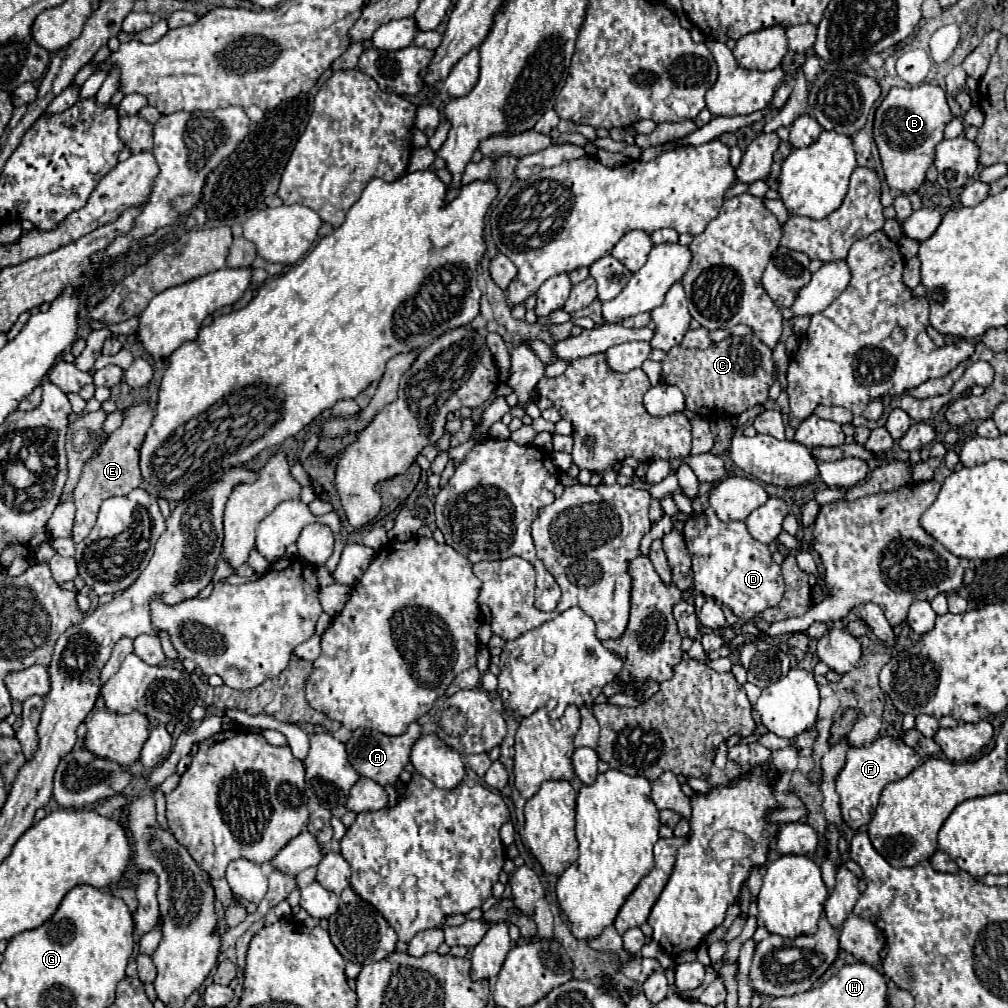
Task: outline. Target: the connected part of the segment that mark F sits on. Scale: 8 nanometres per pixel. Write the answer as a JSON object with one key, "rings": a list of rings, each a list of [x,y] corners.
{"rings":[[[878,736],[868,746],[860,746],[860,748],[850,746],[844,768],[836,778],[836,792],[840,796],[840,810],[842,810],[844,822],[854,830],[860,830],[862,826],[866,826],[874,816],[874,810],[884,786],[908,776],[920,764],[922,764],[922,758],[918,756],[918,752],[906,746],[902,738]]]}

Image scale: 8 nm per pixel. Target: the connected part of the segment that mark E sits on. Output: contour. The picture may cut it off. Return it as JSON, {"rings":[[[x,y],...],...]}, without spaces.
{"rings":[[[148,402],[130,406],[122,426],[110,436],[110,440],[104,442],[100,454],[86,462],[86,466],[82,470],[82,478],[74,490],[74,504],[76,504],[76,520],[74,520],[74,532],[72,532],[74,542],[84,540],[88,536],[88,532],[94,528],[98,508],[106,498],[126,496],[130,490],[134,490],[142,484],[138,458],[140,458],[140,446],[152,424],[152,418],[154,418],[154,410],[150,408]]]}

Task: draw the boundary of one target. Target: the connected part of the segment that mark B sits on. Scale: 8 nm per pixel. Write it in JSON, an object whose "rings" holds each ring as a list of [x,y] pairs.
{"rings":[[[934,84],[892,88],[874,116],[874,142],[890,190],[914,194],[926,182],[926,170],[934,162],[934,146],[944,138],[944,126],[952,120],[946,92]]]}

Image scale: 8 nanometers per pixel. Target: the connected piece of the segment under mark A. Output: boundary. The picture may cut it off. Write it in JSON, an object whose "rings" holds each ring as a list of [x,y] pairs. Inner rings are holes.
{"rings":[[[412,722],[408,726],[408,730],[400,736],[386,736],[386,734],[376,732],[376,730],[354,730],[352,738],[346,742],[350,764],[358,770],[360,776],[372,778],[382,786],[388,784],[396,790],[398,796],[402,796],[404,794],[404,784],[400,782],[400,774],[402,774],[404,766],[410,762],[410,750],[420,736],[422,736],[422,726],[418,722]]]}

